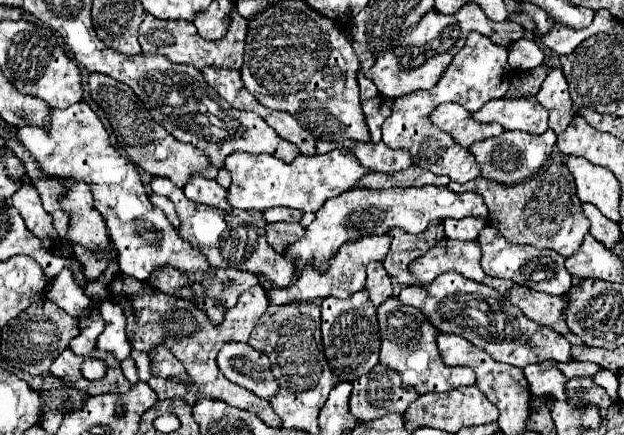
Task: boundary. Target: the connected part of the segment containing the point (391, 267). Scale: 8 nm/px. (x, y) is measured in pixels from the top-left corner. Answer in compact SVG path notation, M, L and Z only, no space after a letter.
M434 221L428 225L426 231L418 233L418 235L410 235L402 229L390 229L388 237L392 239L390 251L384 259L384 267L388 271L390 277L394 277L398 283L402 285L418 285L424 287L424 283L418 283L414 279L414 275L410 273L408 265L422 257L430 247L434 247L434 243L438 243L442 239L442 225L440 221Z

